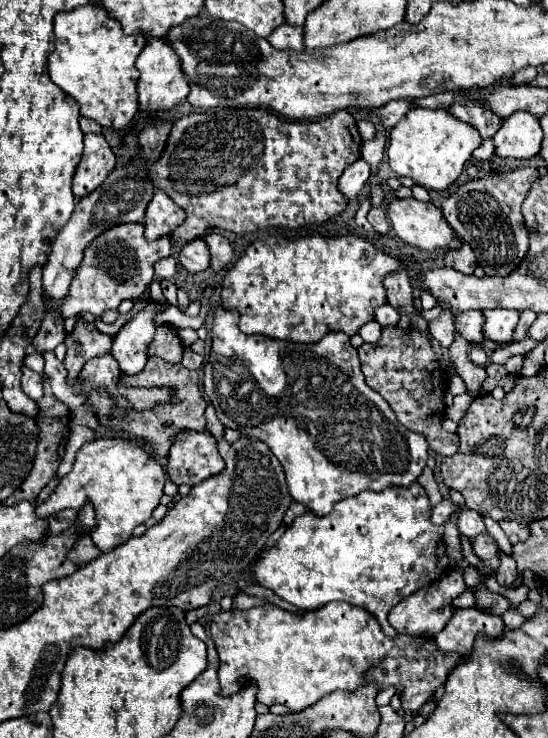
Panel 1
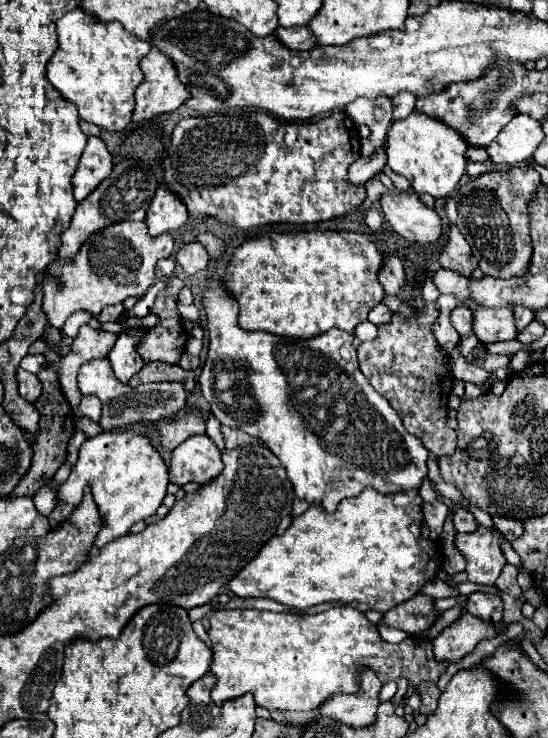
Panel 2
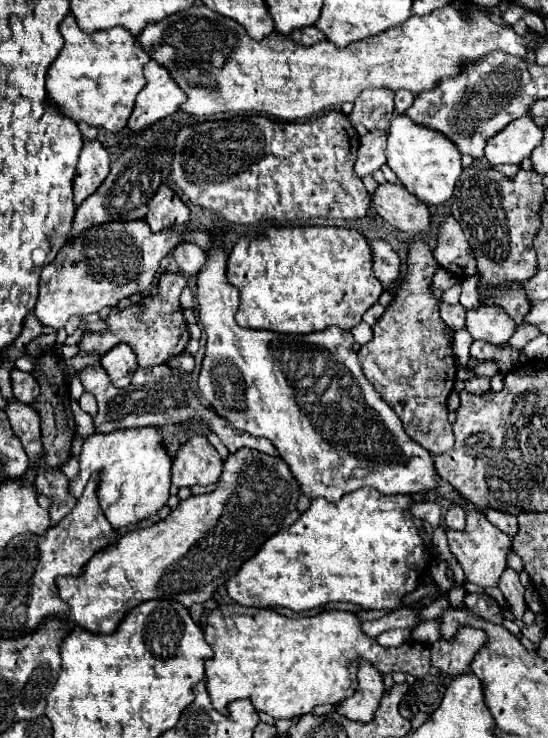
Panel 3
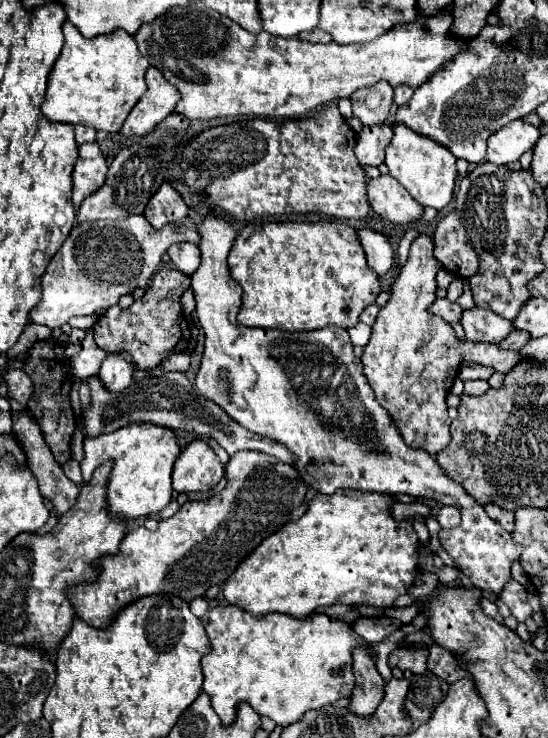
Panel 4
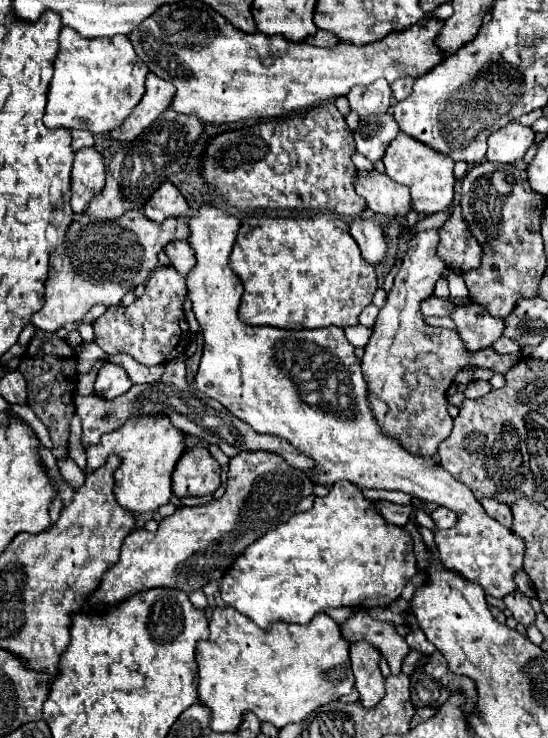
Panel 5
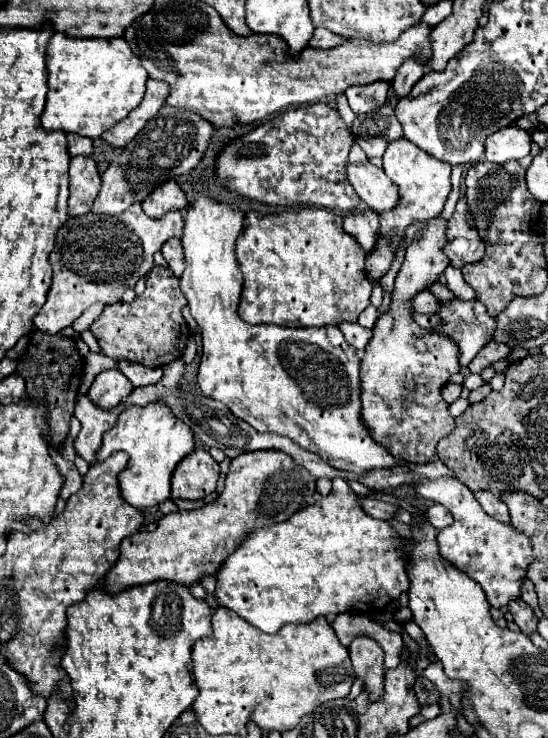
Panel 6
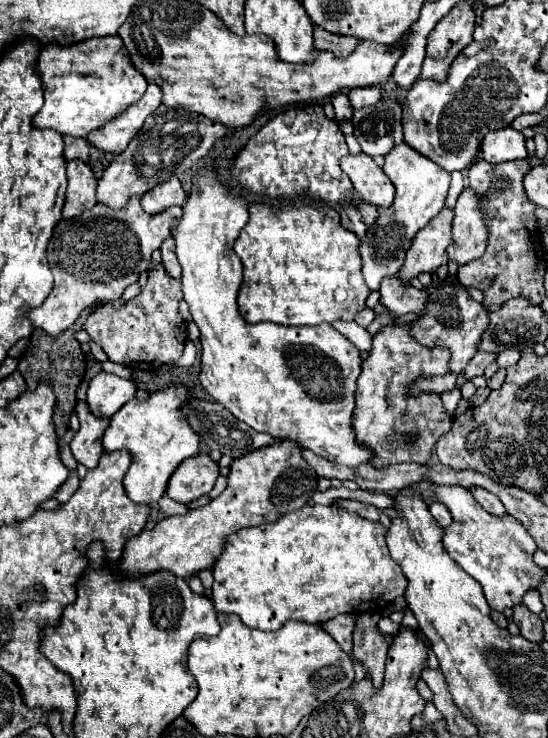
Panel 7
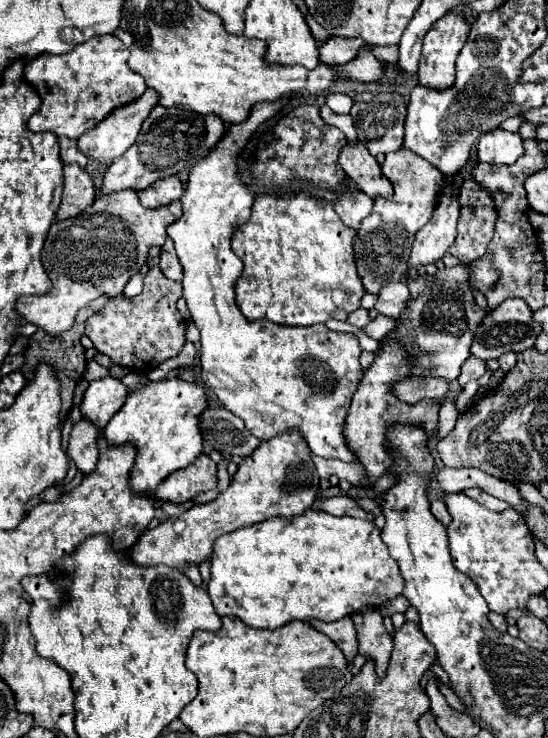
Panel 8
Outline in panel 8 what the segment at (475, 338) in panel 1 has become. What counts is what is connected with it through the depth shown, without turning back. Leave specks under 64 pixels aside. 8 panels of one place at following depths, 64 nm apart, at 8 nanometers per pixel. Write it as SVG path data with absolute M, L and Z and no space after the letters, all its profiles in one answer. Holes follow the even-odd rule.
M398 280L398 282L388 282L388 284L380 290L378 302L376 302L374 308L376 308L380 314L398 318L398 316L408 308L408 302L410 302L408 284L406 284L406 280Z

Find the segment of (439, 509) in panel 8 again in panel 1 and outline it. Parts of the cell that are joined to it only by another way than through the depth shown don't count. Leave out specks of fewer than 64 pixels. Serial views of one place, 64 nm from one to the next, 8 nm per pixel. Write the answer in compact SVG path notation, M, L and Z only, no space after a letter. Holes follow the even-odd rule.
M466 508L466 510L460 512L458 530L460 530L460 534L464 534L468 538L476 538L478 534L486 532L486 524L484 524L484 518L476 510Z

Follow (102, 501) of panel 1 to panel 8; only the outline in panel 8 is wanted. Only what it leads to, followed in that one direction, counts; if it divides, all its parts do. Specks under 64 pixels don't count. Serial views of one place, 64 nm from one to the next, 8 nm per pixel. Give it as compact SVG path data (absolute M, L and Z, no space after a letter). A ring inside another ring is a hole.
M178 378L148 382L146 388L128 394L126 404L112 416L102 434L110 446L132 444L136 448L136 460L130 470L132 492L156 498L156 488L168 478L168 474L188 466L202 454L198 416L206 406L204 388Z

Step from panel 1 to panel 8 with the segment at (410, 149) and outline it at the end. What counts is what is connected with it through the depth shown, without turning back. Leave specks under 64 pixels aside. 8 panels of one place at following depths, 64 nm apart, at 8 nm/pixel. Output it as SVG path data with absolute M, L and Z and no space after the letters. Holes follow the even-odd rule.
M406 148L386 154L382 172L392 182L394 196L392 200L388 200L388 204L374 204L372 216L362 222L362 228L358 232L408 232L408 236L414 236L436 210L438 196L446 184L446 176L438 168L428 164L428 160ZM400 224L404 224L404 228L400 228Z

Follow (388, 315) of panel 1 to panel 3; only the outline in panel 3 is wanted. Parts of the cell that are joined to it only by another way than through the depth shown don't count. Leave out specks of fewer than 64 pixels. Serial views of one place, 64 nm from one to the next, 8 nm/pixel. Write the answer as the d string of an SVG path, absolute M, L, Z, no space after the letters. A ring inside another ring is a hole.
M374 304L366 314L364 314L364 322L366 324L370 324L370 326L374 326L380 318L382 318L382 314L386 312L386 308L382 306L382 304Z

